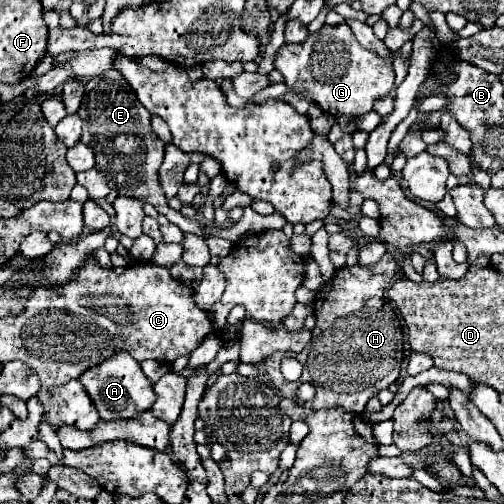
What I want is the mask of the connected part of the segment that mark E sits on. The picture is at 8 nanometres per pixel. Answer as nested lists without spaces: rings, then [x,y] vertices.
[[[107,70],[95,78],[91,78],[87,84],[85,84],[85,96],[83,96],[83,104],[77,112],[83,120],[83,136],[81,136],[81,142],[87,144],[89,148],[93,148],[95,152],[95,158],[97,158],[97,166],[99,172],[103,172],[107,176],[107,184],[111,190],[115,190],[117,194],[121,196],[131,196],[131,198],[137,198],[141,202],[149,202],[153,204],[161,214],[167,212],[167,200],[165,200],[165,194],[159,186],[159,176],[157,176],[157,170],[159,170],[159,164],[163,160],[163,142],[153,134],[151,130],[151,124],[149,124],[149,118],[151,114],[147,112],[147,108],[143,108],[143,104],[139,104],[131,84],[127,84],[127,80],[123,80],[123,76],[119,76],[119,72],[115,70]]]

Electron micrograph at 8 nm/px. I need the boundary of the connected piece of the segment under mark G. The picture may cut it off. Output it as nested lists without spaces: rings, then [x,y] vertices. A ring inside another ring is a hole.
[[[343,22],[339,26],[323,26],[319,32],[309,34],[303,44],[283,44],[275,58],[275,68],[285,76],[285,84],[293,90],[305,90],[309,88],[313,92],[313,100],[321,106],[323,112],[331,116],[347,116],[357,118],[373,108],[373,102],[377,98],[383,98],[391,92],[395,72],[391,66],[393,58],[379,58],[377,54],[365,50],[353,36],[351,28]]]

